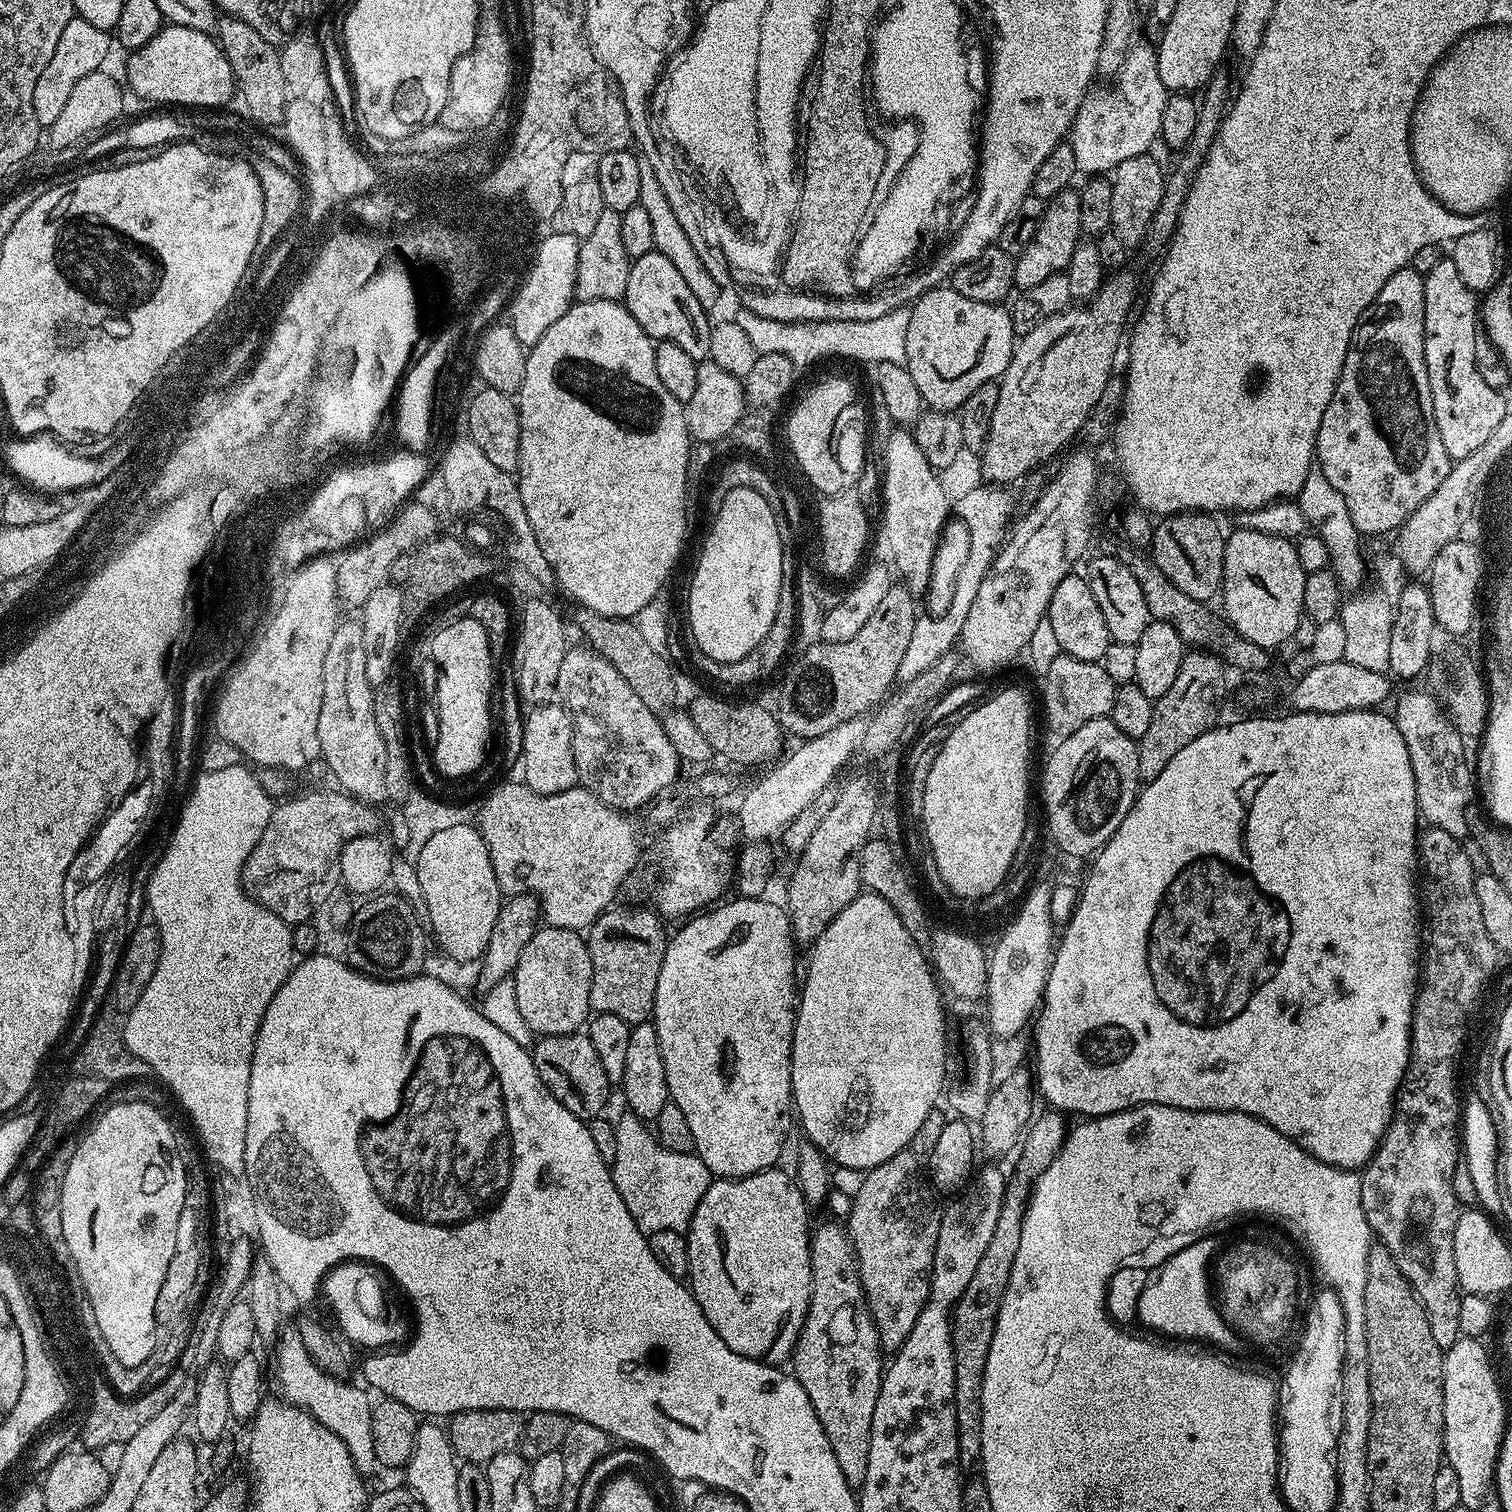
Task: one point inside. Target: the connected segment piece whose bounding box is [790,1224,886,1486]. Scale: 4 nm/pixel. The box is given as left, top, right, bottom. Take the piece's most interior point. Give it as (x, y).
(836, 1360)

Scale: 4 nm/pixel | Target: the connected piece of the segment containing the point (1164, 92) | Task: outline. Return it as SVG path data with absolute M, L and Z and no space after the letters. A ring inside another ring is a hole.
M1133 43L1128 51L1126 62L1122 70L1114 77L1113 88L1093 87L1084 95L1084 101L1080 103L1078 114L1074 118L1070 129L1070 143L1074 150L1076 167L1084 174L1108 174L1126 158L1138 158L1149 151L1152 143L1157 143L1162 126L1162 110L1166 110L1166 102L1169 98L1169 90L1162 82L1158 74L1158 58L1155 47L1150 43Z

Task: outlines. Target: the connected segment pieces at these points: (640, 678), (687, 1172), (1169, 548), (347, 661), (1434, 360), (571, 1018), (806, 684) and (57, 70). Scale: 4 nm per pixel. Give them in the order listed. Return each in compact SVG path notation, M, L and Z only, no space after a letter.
M577 607L575 611L576 624L580 627L581 634L588 639L585 641L591 648L605 656L616 667L618 674L622 674L622 678L626 678L626 682L634 686L634 694L638 694L638 698L642 698L642 702L646 702L646 706L650 706L652 712L667 713L673 707L672 699L676 696L676 684L672 681L675 680L672 671L666 668L657 656L654 644L641 640L631 619L606 618L588 608Z
M626 1115L616 1125L618 1150L614 1150L614 1162L610 1165L612 1181L630 1210L630 1218L645 1234L658 1230L684 1232L692 1220L702 1194L712 1185L712 1171L693 1153L678 1154L666 1150L656 1138L656 1133L645 1121L634 1115Z
M1181 512L1165 516L1152 529L1152 561L1182 590L1195 600L1211 601L1211 596L1221 591L1224 582L1225 529L1215 524L1211 515L1203 512Z
M341 619L335 628L334 635L328 643L326 650L326 657L323 663L323 696L321 713L318 714L318 740L320 746L321 759L323 763L326 762L335 778L338 780L337 784L347 794L352 795L358 800L363 801L365 804L371 804L373 806L380 806L380 803L387 801L385 794L385 778L386 778L386 744L382 738L381 731L378 730L377 719L374 718L374 700L375 691L374 686L369 682L369 678L366 676L366 650L365 642L363 641L364 635L363 623L359 620L344 620Z
M1443 258L1424 276L1424 293L1426 294L1426 310L1424 311L1424 357L1426 370L1430 378L1430 394L1434 402L1434 422L1438 426L1438 434L1442 434L1442 446L1446 446L1449 454L1467 454L1484 445L1486 438L1497 428L1502 418L1500 402L1503 395L1492 389L1482 380L1475 366L1474 340L1478 331L1478 296L1471 292L1458 275L1458 266L1454 266L1451 258Z
M537 928L526 948L522 950L518 964L510 976L514 982L514 995L518 997L518 1011L526 1018L526 1026L537 1037L552 1035L570 1035L579 1033L585 1027L590 1016L590 982L592 981L592 963L587 939L575 928Z
M893 583L886 590L886 598L878 602L878 610L870 614L866 626L862 626L862 630L858 630L854 638L833 644L814 644L805 652L799 653L797 660L788 669L783 669L785 672L784 681L780 684L778 719L781 728L789 737L800 736L796 738L809 740L818 734L826 734L826 730L834 730L834 726L842 722L871 713L893 691L898 680L898 666L902 662L902 654L906 654L906 645L910 642L910 634L914 634L914 622L918 618L914 603L916 602L912 593L903 583Z
M79 18L66 22L66 30L62 30L62 38L58 38L58 47L50 57L46 70L42 70L38 82L34 82L34 114L38 117L41 129L51 128L59 112L66 106L74 85L81 78L86 78L86 74L94 74L105 67L104 59L111 48L114 48L114 40L105 29L90 26L90 22Z

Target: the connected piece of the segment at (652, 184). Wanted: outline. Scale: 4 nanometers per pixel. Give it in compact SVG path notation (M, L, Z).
M641 162L638 166L640 184L642 185L642 194L640 195L640 205L646 210L646 215L650 217L650 223L654 230L654 249L662 254L662 258L667 258L671 264L678 269L678 274L690 290L690 294L694 294L694 298L698 298L698 302L702 302L705 310L712 310L712 307L719 302L722 296L722 290L714 278L710 274L710 270L704 268L702 258L698 258L698 250L694 250L686 233L683 232L682 226L685 221L682 216L674 214L674 209L670 206L670 201L662 194L662 184L654 170L647 162Z

